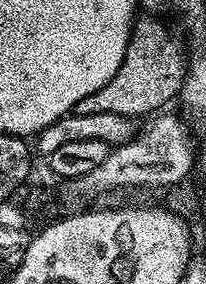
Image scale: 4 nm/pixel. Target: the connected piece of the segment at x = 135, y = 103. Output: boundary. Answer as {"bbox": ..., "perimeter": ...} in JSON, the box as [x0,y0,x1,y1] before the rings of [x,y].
{"bbox":[74,18,188,118],"perimeter":[[[147,18],[136,19],[131,25],[129,46],[125,50],[125,58],[121,58],[121,66],[97,94],[89,94],[89,98],[81,98],[74,112],[77,114],[117,114],[132,118],[150,117],[160,110],[166,109],[170,100],[178,97],[183,79],[187,73],[188,53],[184,45],[171,37],[167,28],[159,24],[150,24]]]}

